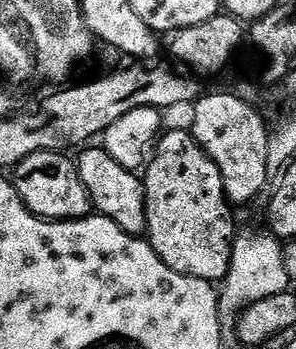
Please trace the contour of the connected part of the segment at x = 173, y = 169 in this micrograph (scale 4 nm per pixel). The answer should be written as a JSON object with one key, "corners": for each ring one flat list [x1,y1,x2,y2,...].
{"corners":[[165,131,156,142,156,151,142,172,144,201,146,202,146,239,152,249,178,274,209,282,223,281,232,265,232,241,238,228,232,225,232,212,228,195,224,192,222,174,218,166,204,153,191,131]]}

